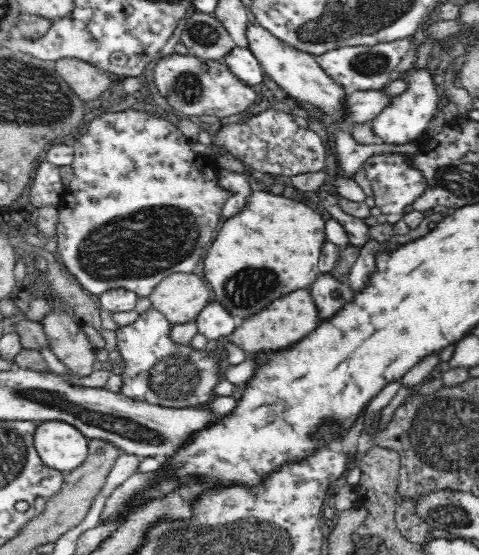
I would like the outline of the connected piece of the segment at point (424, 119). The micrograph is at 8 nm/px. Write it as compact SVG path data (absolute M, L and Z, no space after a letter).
M430 67L414 70L404 79L408 81L409 87L394 97L390 105L372 120L372 129L375 135L388 145L404 145L410 141L422 140L428 124L437 113L438 94L432 79L432 69Z

